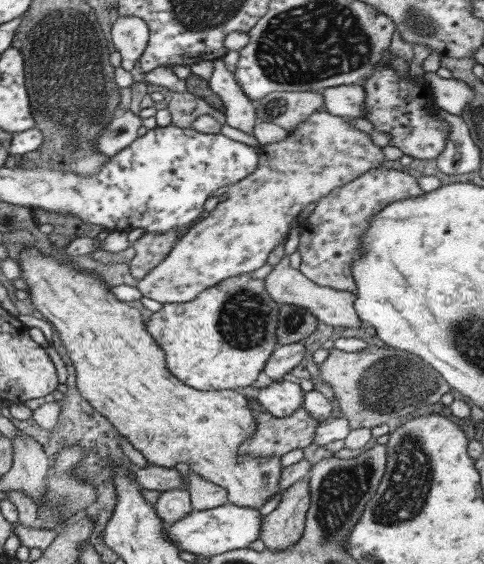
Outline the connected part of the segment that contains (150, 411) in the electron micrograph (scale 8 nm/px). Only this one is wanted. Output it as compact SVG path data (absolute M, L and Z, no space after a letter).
M25 249L20 254L20 261L17 263L20 266L20 278L25 282L29 289L29 298L32 302L35 310L43 316L43 320L47 320L49 324L58 332L58 336L61 340L61 344L67 349L67 356L70 358L75 371L75 386L78 393L105 419L106 424L112 427L115 432L124 436L135 450L138 450L148 464L163 467L174 468L176 464L187 464L188 470L199 474L201 478L213 482L226 490L226 497L229 503L235 506L257 508L259 509L271 496L280 491L280 472L281 464L279 463L280 456L271 455L259 457L247 462L239 462L237 460L237 449L240 444L244 442L246 438L249 438L256 429L256 418L253 417L253 411L247 405L246 398L234 390L212 390L203 391L195 390L189 386L185 386L180 380L177 380L165 366L164 352L154 343L154 340L150 338L149 333L146 331L145 324L141 321L140 312L129 307L123 301L115 299L112 293L109 293L111 286L107 286L94 272L89 271L87 273L79 273L72 267L67 265L61 265L58 261L50 256L41 255L36 249Z

